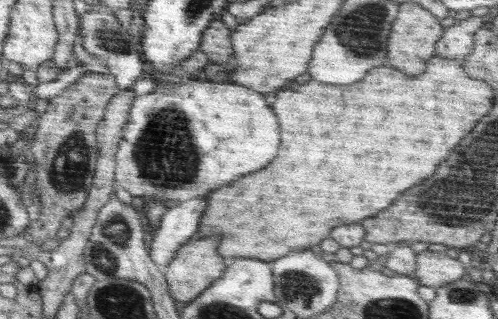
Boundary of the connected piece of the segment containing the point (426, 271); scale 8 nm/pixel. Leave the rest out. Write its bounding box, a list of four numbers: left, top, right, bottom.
[412,251,468,288]

